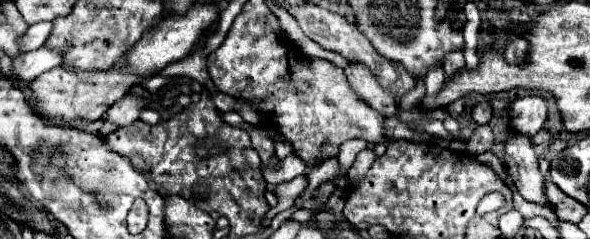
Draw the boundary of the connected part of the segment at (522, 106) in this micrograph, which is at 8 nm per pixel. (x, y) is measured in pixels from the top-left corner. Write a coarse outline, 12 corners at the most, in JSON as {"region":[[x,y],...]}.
{"region":[[540,95],[516,99],[512,129],[536,135],[548,117]]}

